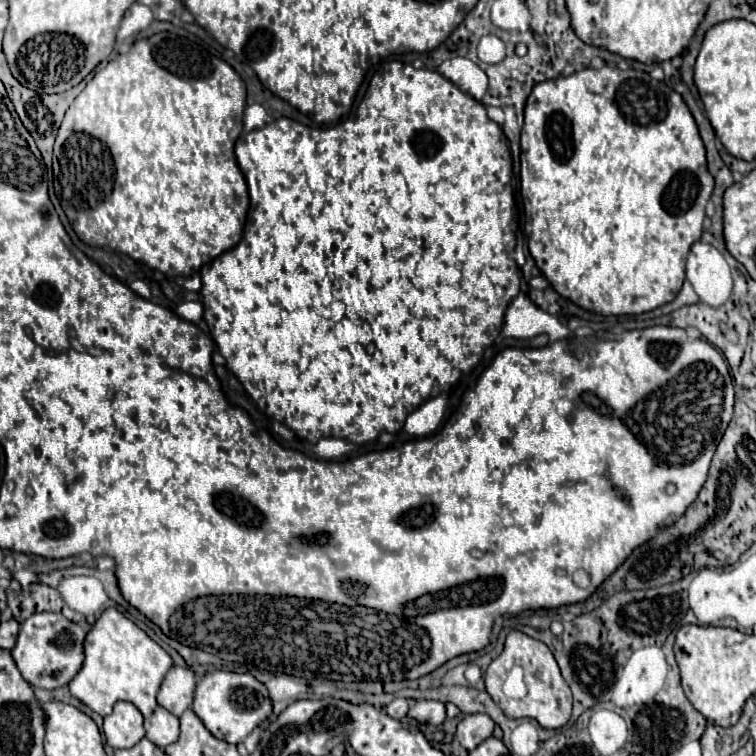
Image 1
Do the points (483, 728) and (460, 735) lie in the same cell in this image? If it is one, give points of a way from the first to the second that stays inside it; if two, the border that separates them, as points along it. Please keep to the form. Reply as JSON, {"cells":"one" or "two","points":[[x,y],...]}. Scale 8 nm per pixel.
{"cells":"one","points":[[483,727]]}

